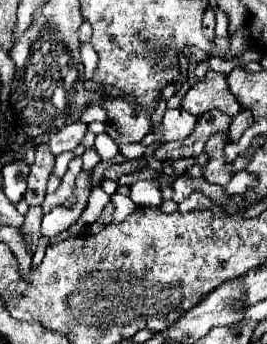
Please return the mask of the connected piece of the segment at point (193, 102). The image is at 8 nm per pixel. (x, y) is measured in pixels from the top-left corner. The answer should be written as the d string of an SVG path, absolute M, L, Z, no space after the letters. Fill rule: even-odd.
M209 71L205 83L197 83L195 87L191 87L181 101L181 107L185 107L195 117L211 109L221 109L231 117L235 117L241 111L241 105L227 87L227 77L217 71Z

